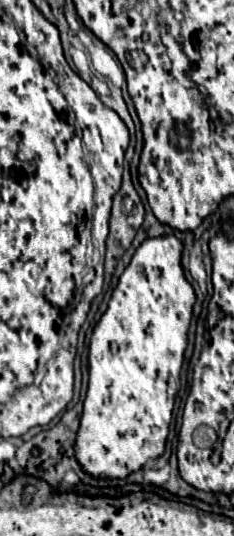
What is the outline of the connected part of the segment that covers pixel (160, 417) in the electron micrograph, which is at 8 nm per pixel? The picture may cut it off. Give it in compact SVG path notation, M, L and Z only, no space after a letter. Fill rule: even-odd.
M173 234L145 238L135 250L125 272L119 276L119 284L111 294L109 306L93 330L89 342L89 386L73 446L75 460L93 478L127 478L131 472L141 470L149 460L159 458L165 450L173 398L177 388L180 389L187 330L195 306L195 290L185 278L181 254L183 244ZM111 344L117 344L117 352L111 350Z

